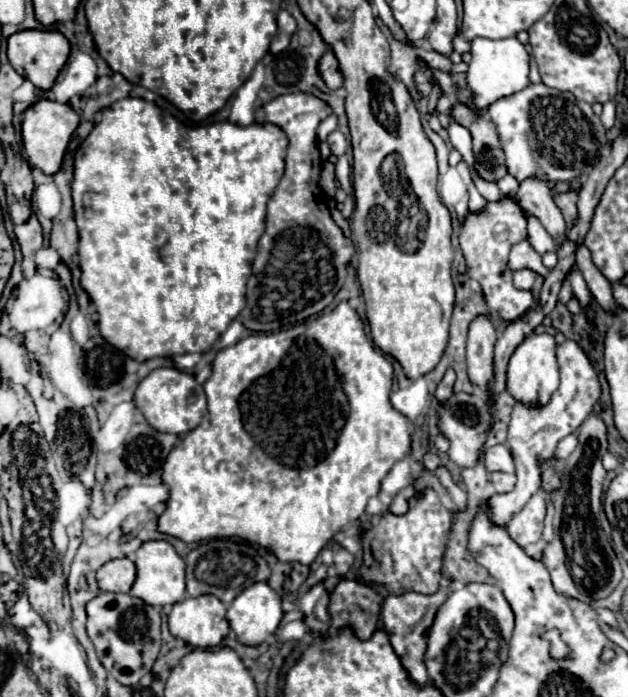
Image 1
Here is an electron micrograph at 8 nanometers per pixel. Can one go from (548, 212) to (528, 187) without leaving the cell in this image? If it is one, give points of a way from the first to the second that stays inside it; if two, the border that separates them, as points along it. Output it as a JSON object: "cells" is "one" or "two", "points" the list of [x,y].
{"cells":"one","points":[[543,198]]}

